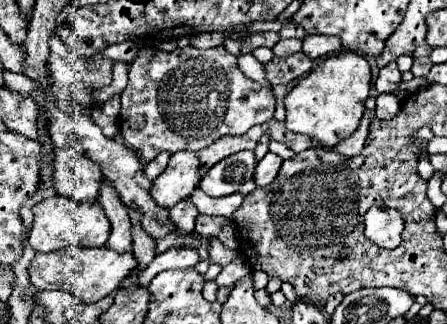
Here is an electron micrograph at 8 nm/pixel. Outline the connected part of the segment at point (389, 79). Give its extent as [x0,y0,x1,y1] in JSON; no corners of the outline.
[374,62,406,100]

